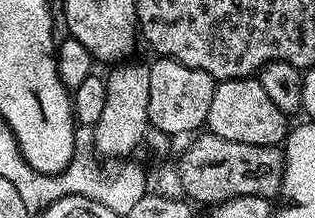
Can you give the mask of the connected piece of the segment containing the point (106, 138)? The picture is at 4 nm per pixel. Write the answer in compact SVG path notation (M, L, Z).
M123 61L109 68L110 75L105 76L106 92L108 97L104 104L104 109L100 116L100 121L94 128L94 150L99 156L110 158L110 161L122 161L139 146L143 146L146 134L151 130L150 118L148 117L148 77L150 76L149 66L144 62Z

